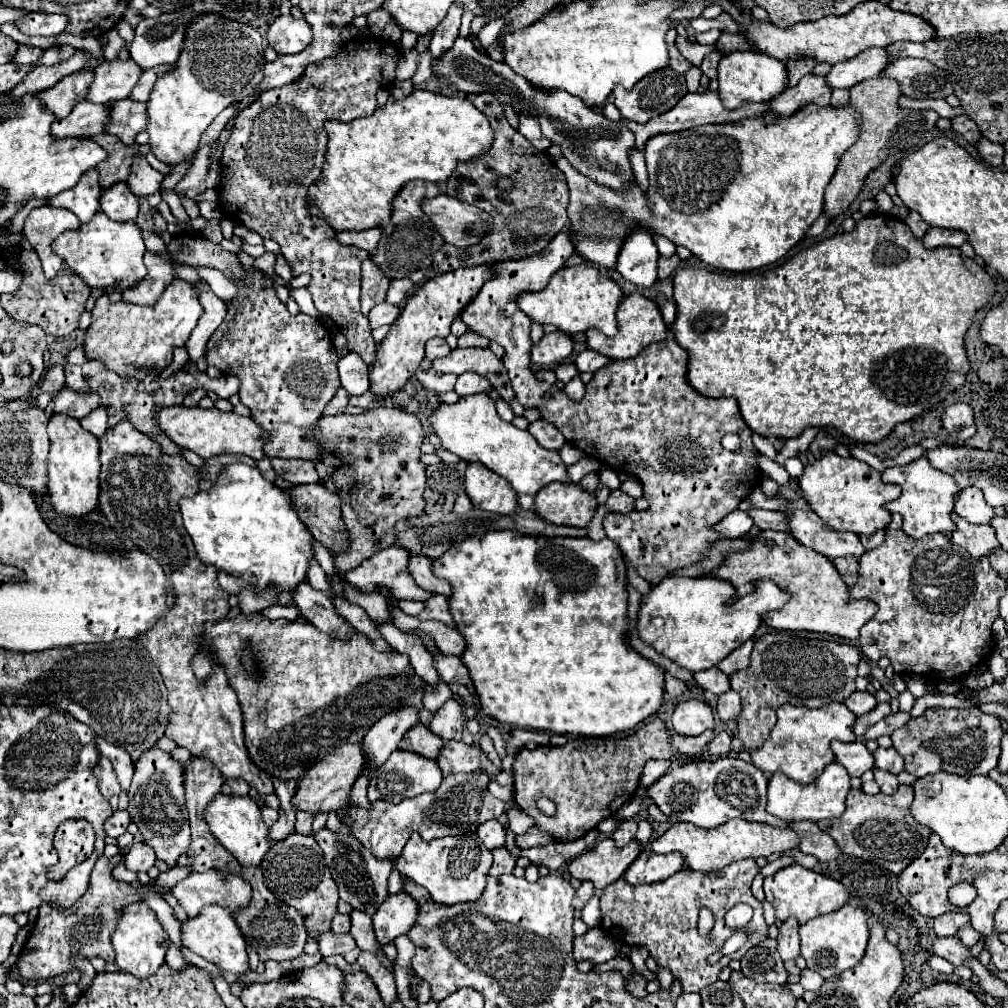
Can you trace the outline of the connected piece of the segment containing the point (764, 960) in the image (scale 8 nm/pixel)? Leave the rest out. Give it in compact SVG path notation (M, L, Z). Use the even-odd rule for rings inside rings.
M752 947L740 959L742 973L760 983L786 983L786 969L784 961L778 955L778 949L766 947Z

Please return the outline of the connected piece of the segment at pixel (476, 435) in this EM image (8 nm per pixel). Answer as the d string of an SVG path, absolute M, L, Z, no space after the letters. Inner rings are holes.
M478 393L470 397L460 397L460 401L454 405L442 403L438 411L432 413L430 421L448 451L456 453L468 463L478 461L486 465L490 471L504 477L518 495L536 495L542 487L552 481L570 483L568 467L560 459L558 451L540 447L538 441L526 429L518 429L512 423L502 421L496 413L496 405L490 395Z

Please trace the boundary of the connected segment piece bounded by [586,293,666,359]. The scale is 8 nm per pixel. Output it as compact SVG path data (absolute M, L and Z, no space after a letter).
M632 293L632 295L624 297L624 301L618 305L616 321L618 321L618 333L614 337L606 337L604 333L590 329L586 333L588 349L594 349L600 355L606 355L610 359L628 359L628 357L636 357L650 343L666 339L666 323L662 319L658 305L640 293Z

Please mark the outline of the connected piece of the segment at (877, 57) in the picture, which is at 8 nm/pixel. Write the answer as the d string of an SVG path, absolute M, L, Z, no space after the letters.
M866 49L862 51L862 55L856 55L854 59L846 59L846 61L838 61L832 71L828 73L828 85L830 87L852 87L864 79L870 77L878 77L888 63L892 63L894 57L888 53L888 49Z

